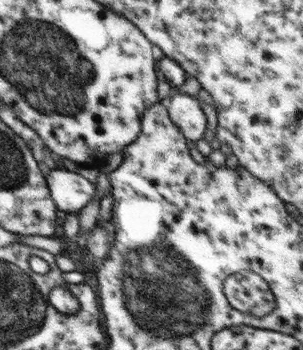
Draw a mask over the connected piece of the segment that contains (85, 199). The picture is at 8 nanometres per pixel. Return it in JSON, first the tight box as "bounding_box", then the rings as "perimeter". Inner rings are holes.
{"bounding_box":[45,169,96,213],"perimeter":[[[68,169],[49,170],[45,180],[52,201],[64,213],[79,213],[96,194],[95,184]]]}

